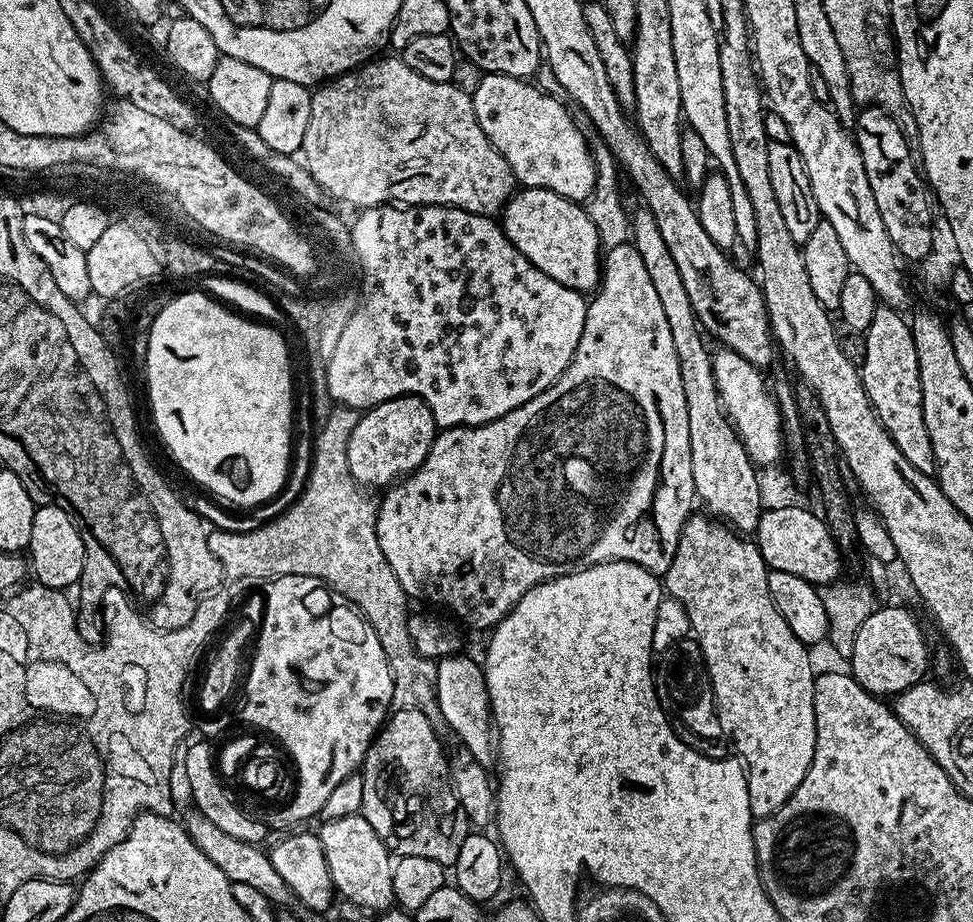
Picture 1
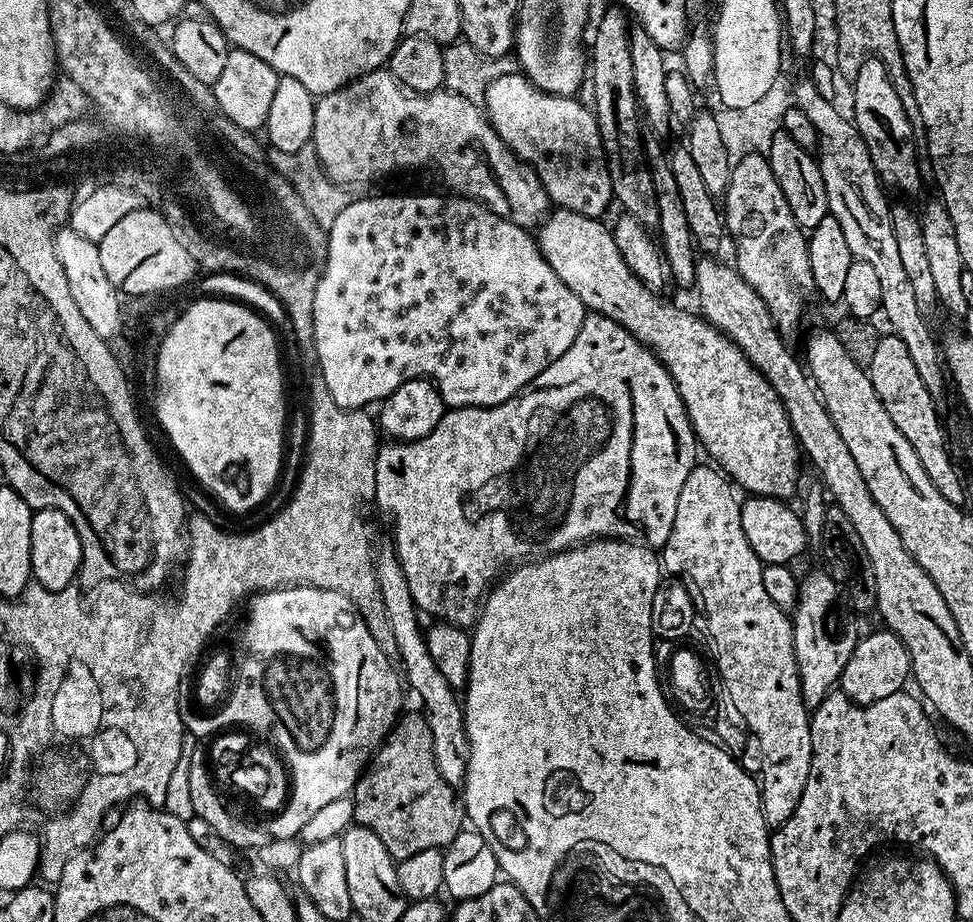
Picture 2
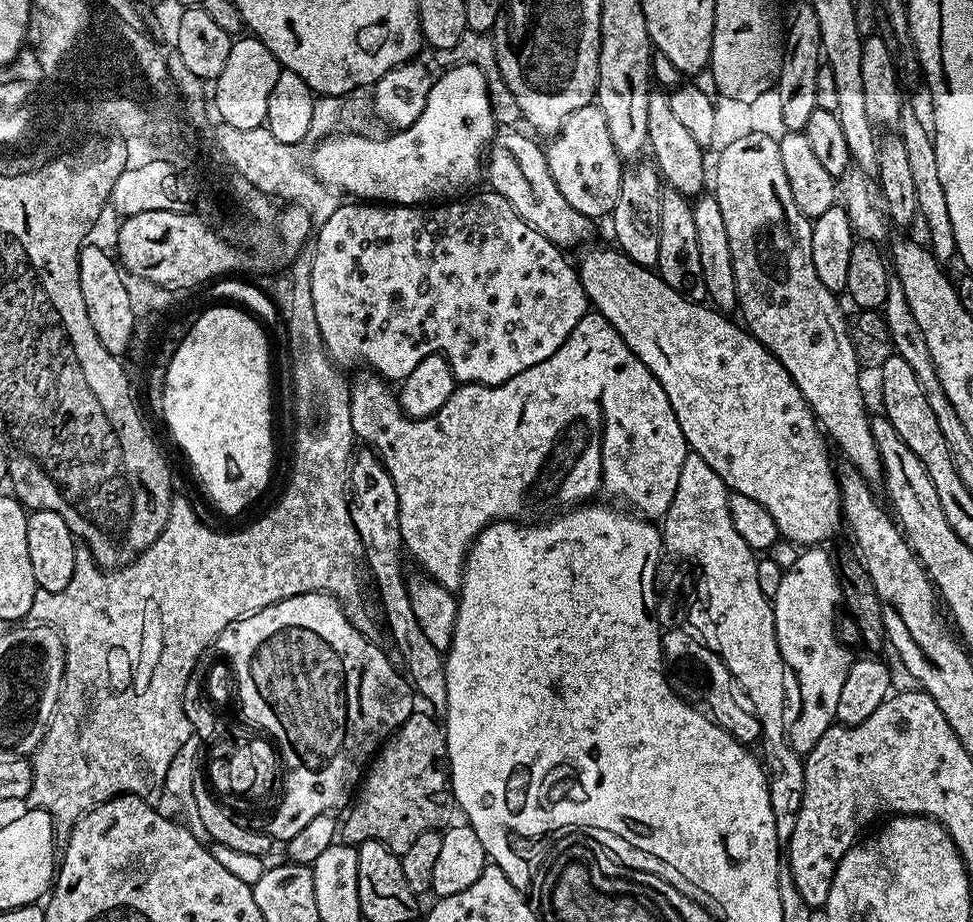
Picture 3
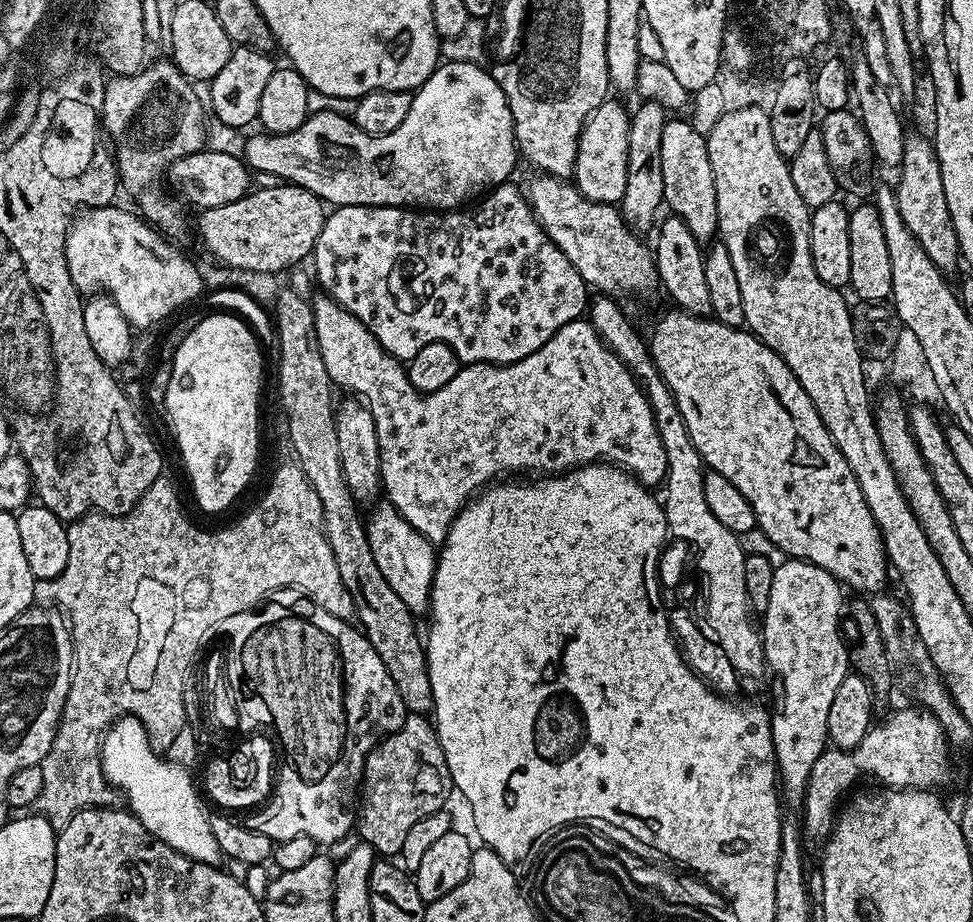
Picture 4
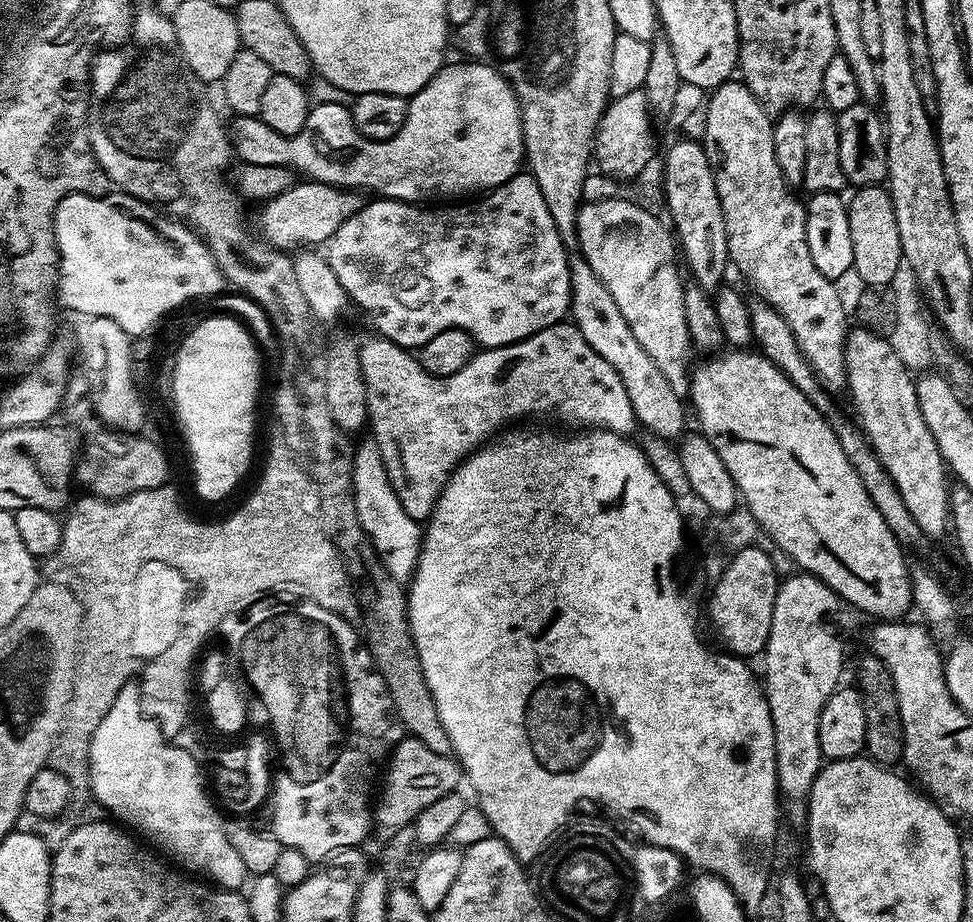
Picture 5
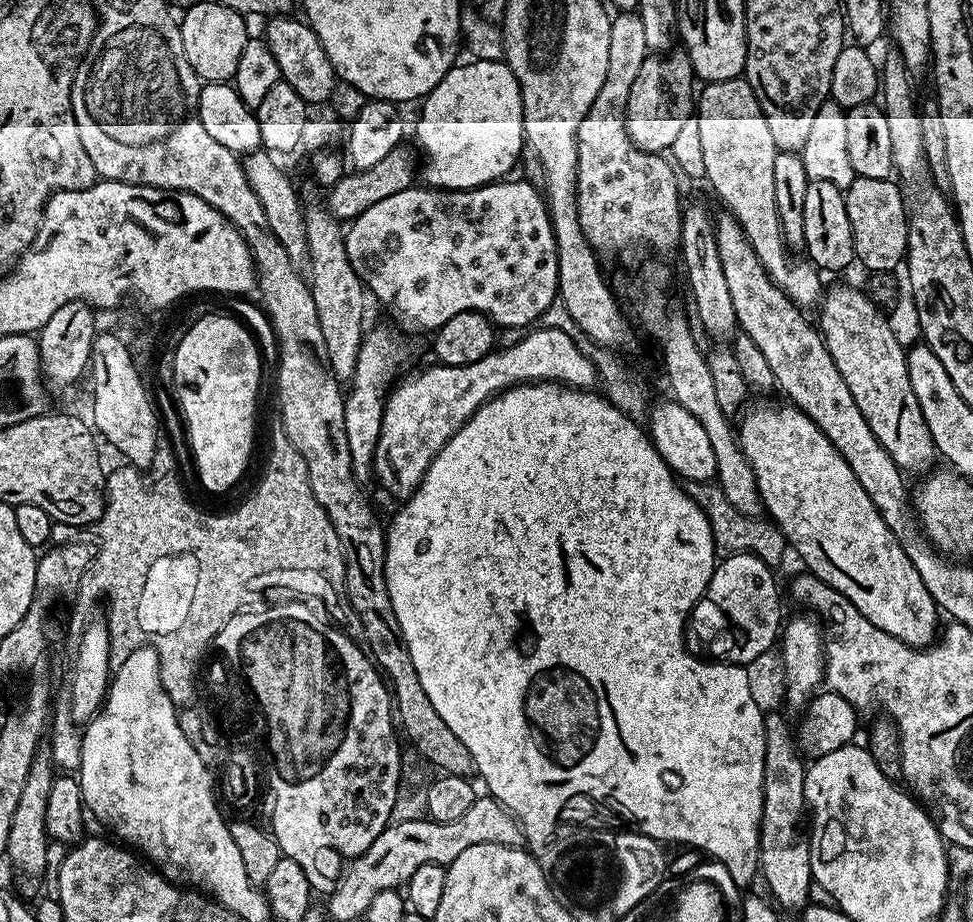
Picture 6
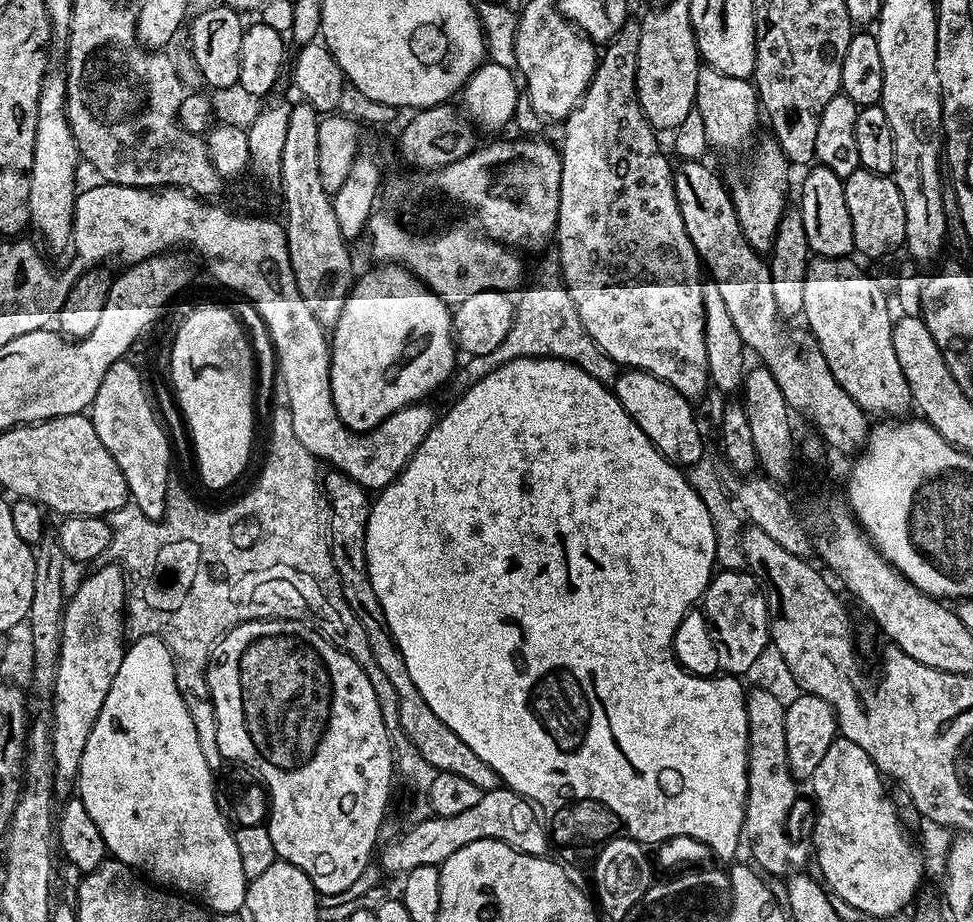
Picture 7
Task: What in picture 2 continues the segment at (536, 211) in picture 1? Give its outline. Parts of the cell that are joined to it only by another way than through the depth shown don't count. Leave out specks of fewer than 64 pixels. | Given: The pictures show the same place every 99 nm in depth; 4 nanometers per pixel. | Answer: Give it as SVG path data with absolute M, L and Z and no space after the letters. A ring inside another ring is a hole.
M565 208L549 211L546 219L539 225L538 243L546 262L550 262L550 270L554 270L554 274L558 274L558 278L562 278L562 282L566 282L566 286L570 286L570 290L578 294L589 313L618 322L618 326L625 328L635 340L645 344L660 359L660 363L676 383L699 447L703 451L705 448L717 460L715 463L737 485L740 483L745 488L745 493L776 496L776 484L783 482L784 475L792 464L794 437L792 428L788 425L788 413L784 411L774 386L766 382L764 375L748 361L746 354L742 354L742 350L729 336L719 332L699 315L691 316L690 313L659 300L652 293L655 291L643 280L639 280L630 266L626 266L626 260L622 258L622 254L618 254L611 227L607 223L604 225L604 222L595 216L583 216Z

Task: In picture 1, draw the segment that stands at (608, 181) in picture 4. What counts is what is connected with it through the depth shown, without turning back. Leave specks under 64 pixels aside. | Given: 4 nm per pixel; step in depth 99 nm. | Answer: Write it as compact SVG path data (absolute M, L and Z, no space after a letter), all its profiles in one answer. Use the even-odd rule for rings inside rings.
M497 72L481 75L470 95L478 126L482 126L496 153L510 166L517 185L554 190L554 194L577 202L589 199L595 190L596 164L565 101L548 96L527 79Z

